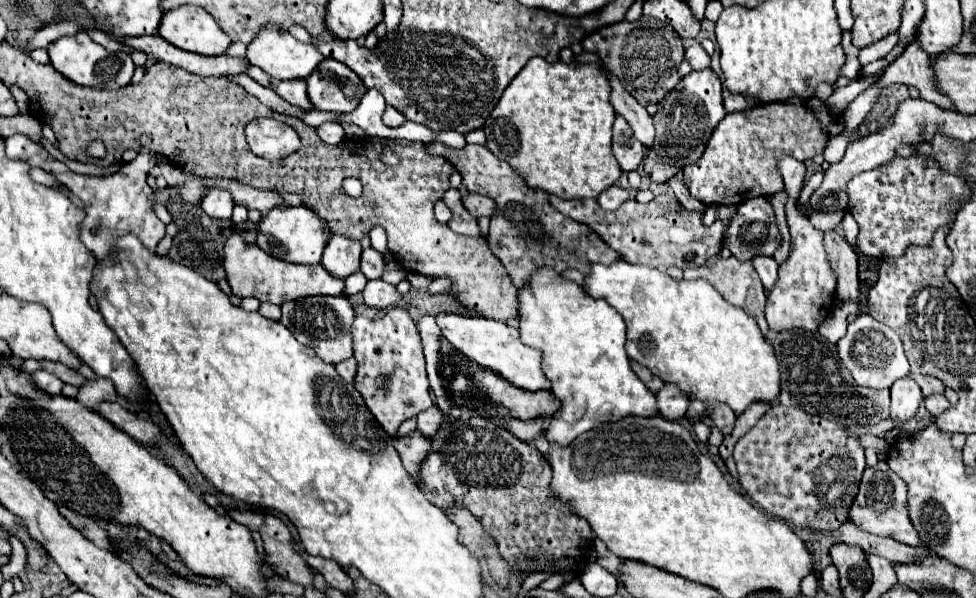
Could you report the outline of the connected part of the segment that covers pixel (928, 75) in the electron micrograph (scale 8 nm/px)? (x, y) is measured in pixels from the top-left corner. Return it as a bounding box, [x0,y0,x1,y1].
[864,43,956,111]

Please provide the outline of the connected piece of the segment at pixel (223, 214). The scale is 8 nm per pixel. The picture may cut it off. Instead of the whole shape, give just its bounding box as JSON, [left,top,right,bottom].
[200,189,234,219]

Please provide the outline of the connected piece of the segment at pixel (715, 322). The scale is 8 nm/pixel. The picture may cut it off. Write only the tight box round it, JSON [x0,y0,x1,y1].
[582,259,780,415]

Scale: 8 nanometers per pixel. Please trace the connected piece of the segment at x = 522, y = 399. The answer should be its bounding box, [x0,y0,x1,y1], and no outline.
[468,363,556,419]

